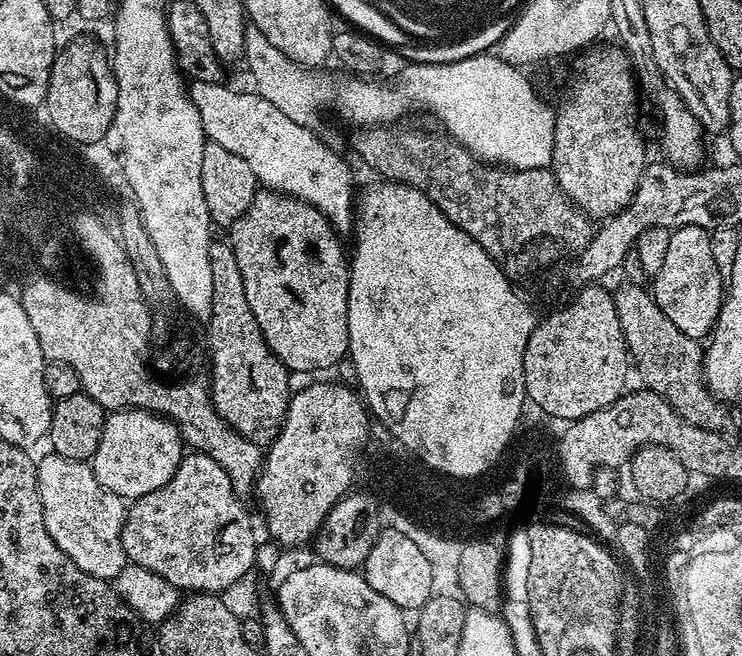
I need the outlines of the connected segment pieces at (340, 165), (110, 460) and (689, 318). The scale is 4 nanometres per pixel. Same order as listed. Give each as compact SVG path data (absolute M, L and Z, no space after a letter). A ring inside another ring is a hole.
M191 81L190 95L194 106L200 111L202 126L207 139L211 143L230 150L230 154L238 154L254 170L257 181L265 189L284 192L287 196L297 196L310 206L327 216L337 233L351 233L354 228L354 192L352 196L352 168L331 148L323 144L311 131L311 127L294 122L274 106L274 102L266 102L266 98L257 96L255 91L239 92L236 88L227 88L227 83Z
M122 408L105 415L102 442L98 442L90 467L106 490L131 502L142 498L142 494L150 494L150 490L158 490L158 486L166 486L185 455L184 439L171 420L141 408Z
M697 225L671 229L670 247L658 274L651 281L650 291L662 314L666 314L682 334L703 341L716 324L726 291L726 278L718 270L714 253L710 251L710 231Z

